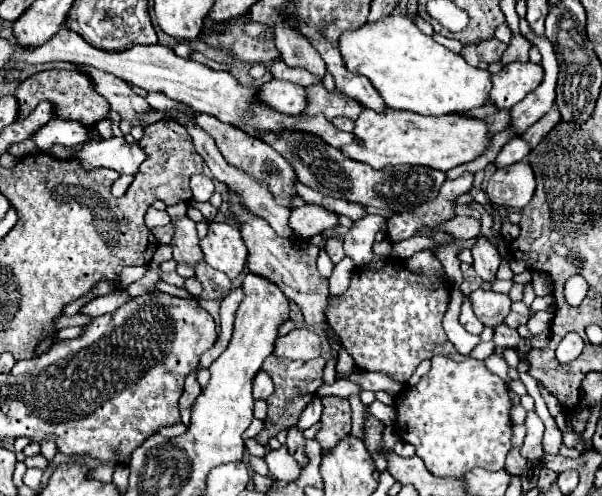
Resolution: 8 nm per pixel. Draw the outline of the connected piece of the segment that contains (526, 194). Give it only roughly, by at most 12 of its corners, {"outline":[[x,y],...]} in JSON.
{"outline":[[528,162],[496,170],[486,194],[492,204],[524,208],[536,180]]}

